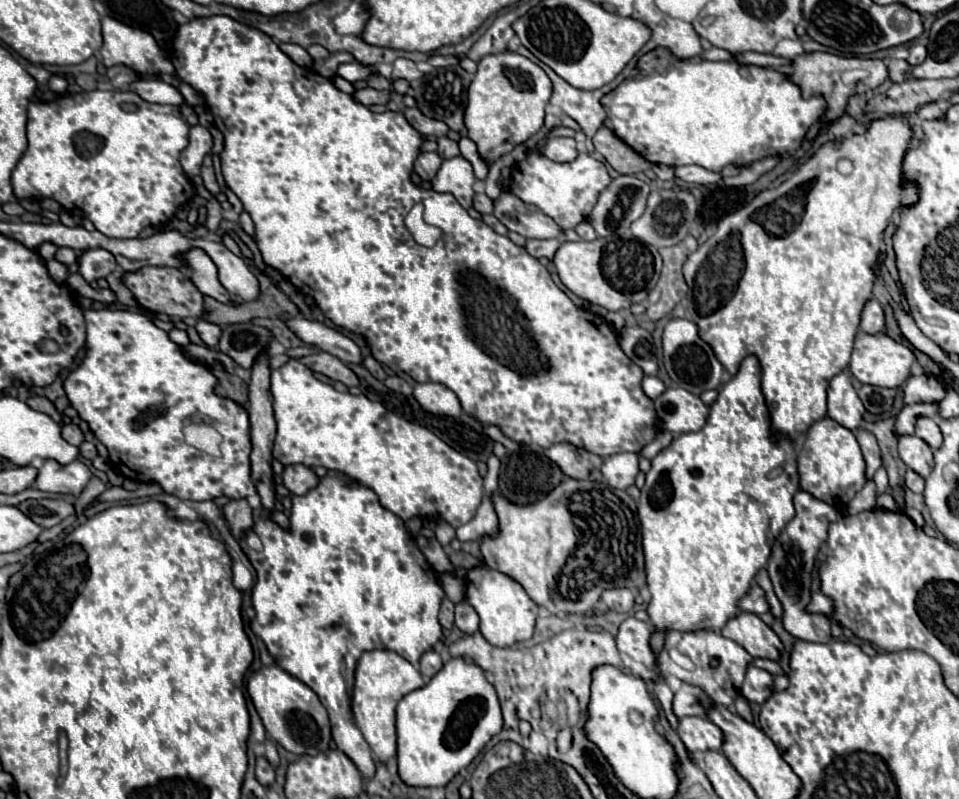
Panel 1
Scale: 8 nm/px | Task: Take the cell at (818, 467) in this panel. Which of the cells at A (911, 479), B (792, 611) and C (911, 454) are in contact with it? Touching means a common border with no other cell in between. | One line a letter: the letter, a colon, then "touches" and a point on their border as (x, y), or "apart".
A: apart
B: touches (820, 499)
C: apart

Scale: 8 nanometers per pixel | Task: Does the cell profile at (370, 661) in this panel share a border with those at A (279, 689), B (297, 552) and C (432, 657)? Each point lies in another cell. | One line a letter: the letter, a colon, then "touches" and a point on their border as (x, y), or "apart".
A: apart
B: touches (358, 726)
C: touches (421, 674)

